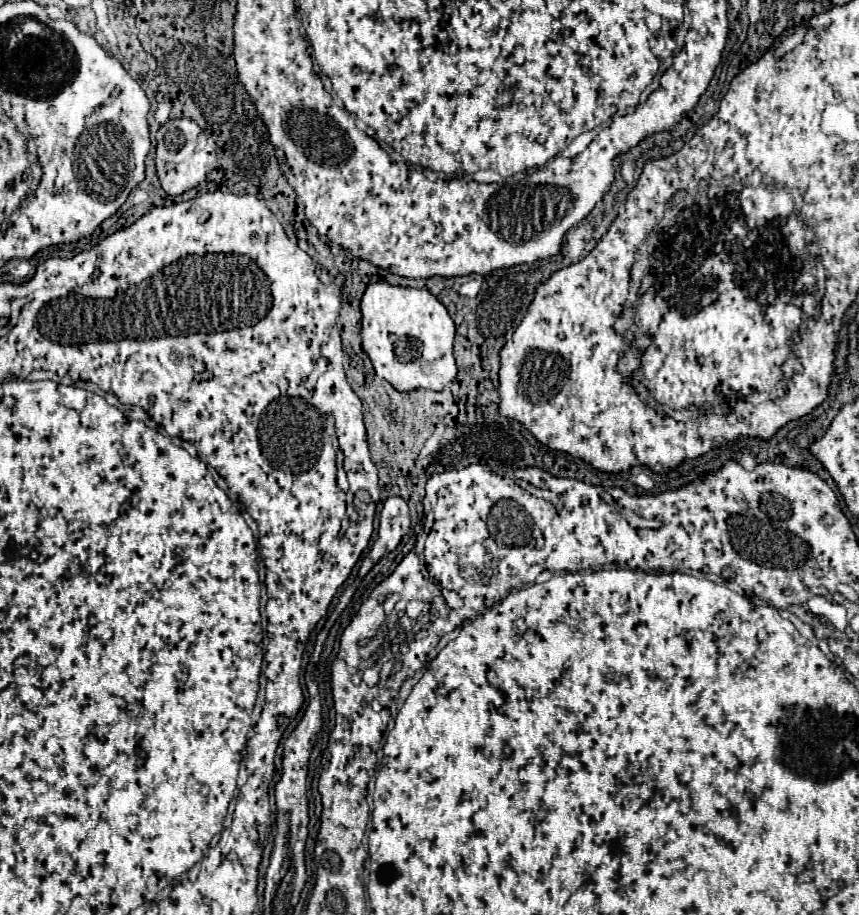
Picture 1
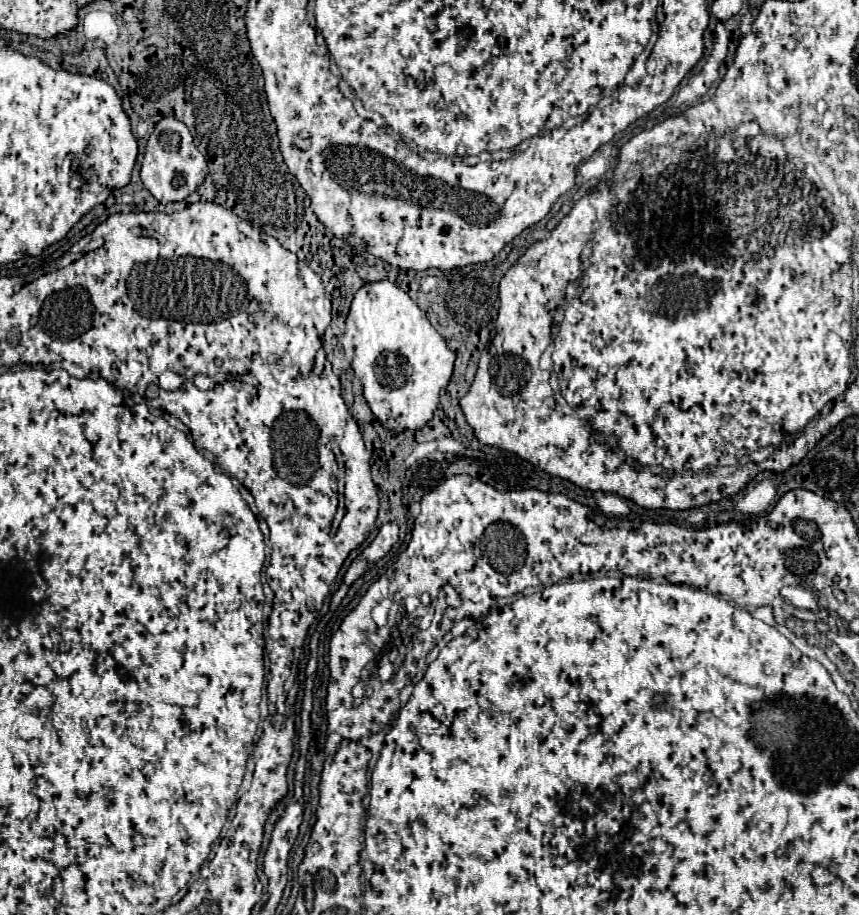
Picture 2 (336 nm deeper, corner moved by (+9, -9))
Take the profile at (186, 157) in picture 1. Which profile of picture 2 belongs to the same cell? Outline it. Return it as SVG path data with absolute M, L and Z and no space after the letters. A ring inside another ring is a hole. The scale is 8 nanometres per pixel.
M175 116L163 118L151 132L145 146L145 158L141 164L141 180L145 188L159 202L167 204L167 202L185 200L191 192L197 190L197 186L203 184L205 176L207 176L207 160L193 144L193 136L189 128Z

